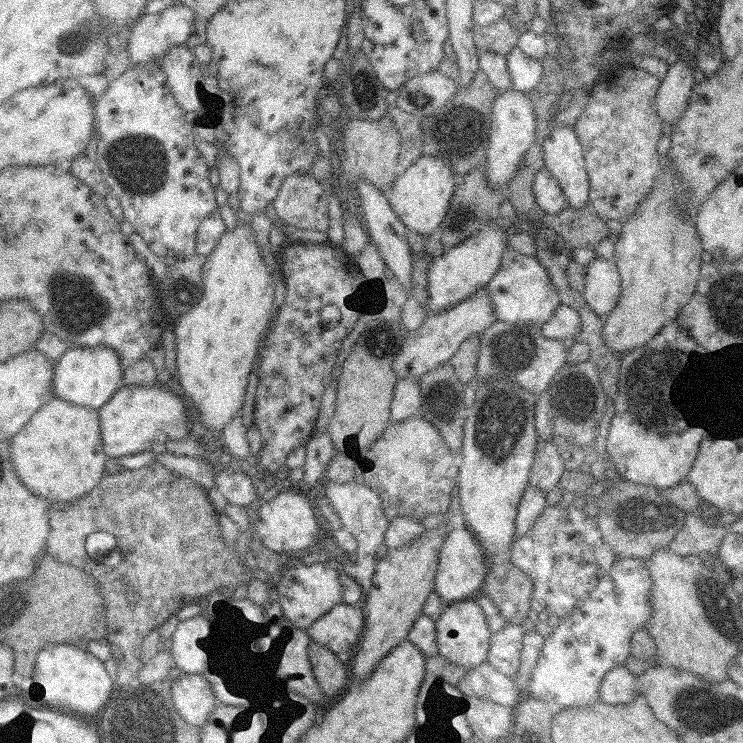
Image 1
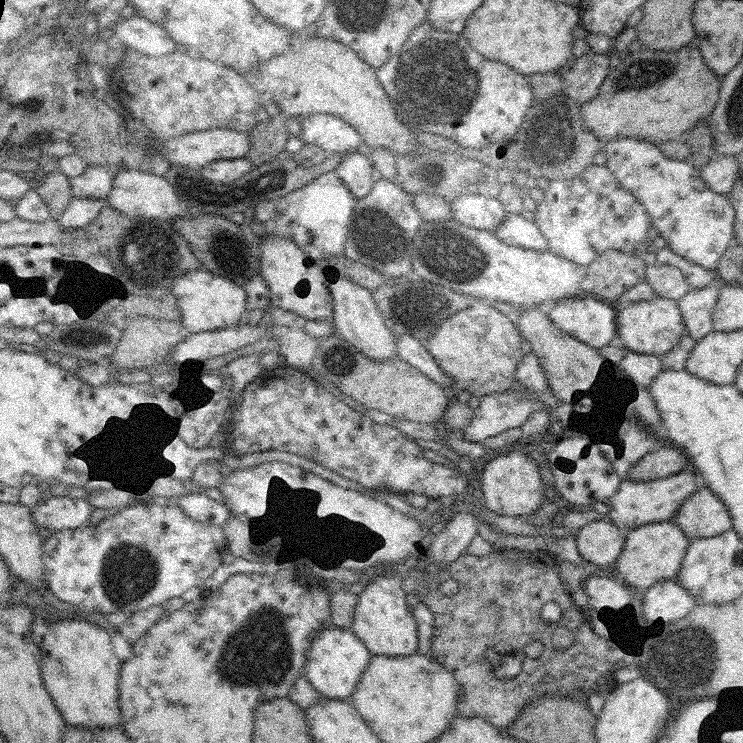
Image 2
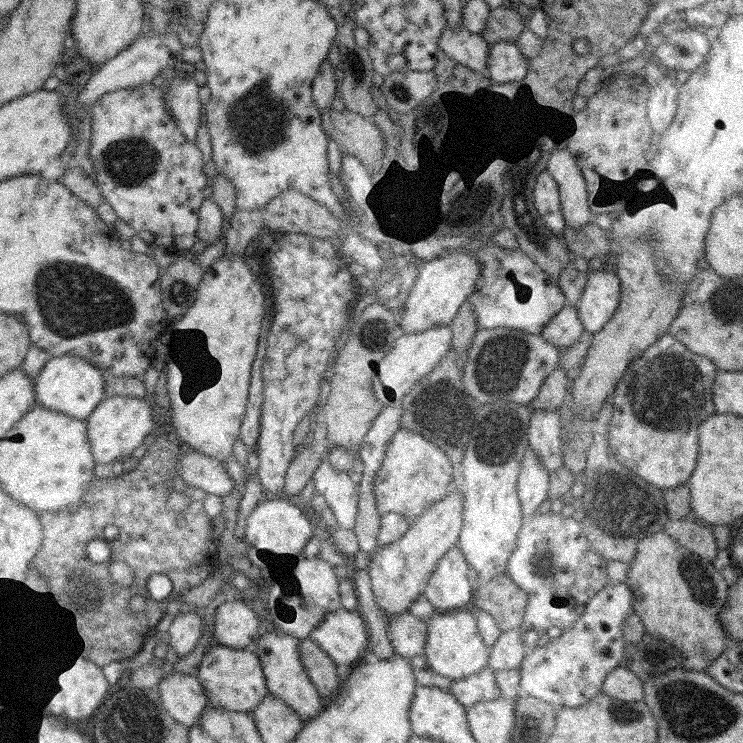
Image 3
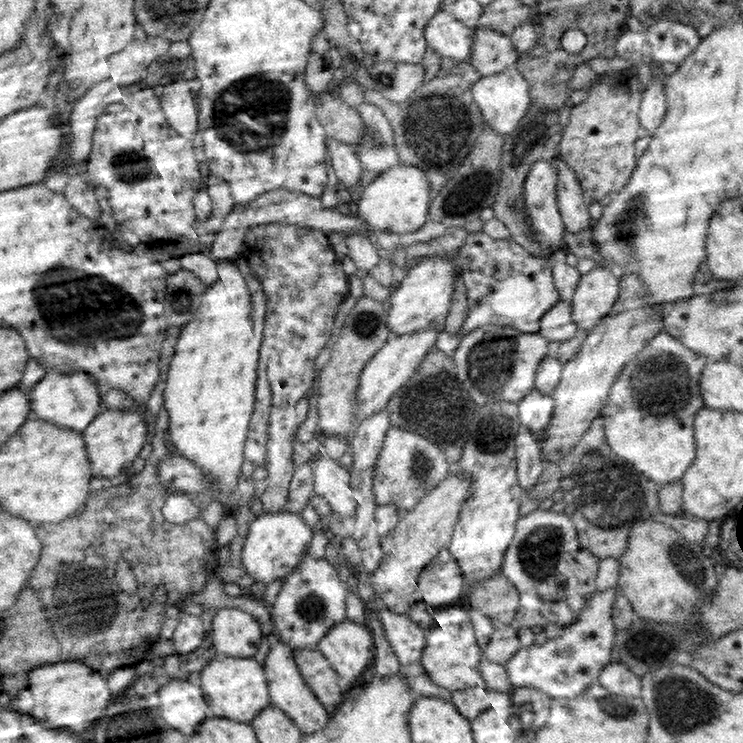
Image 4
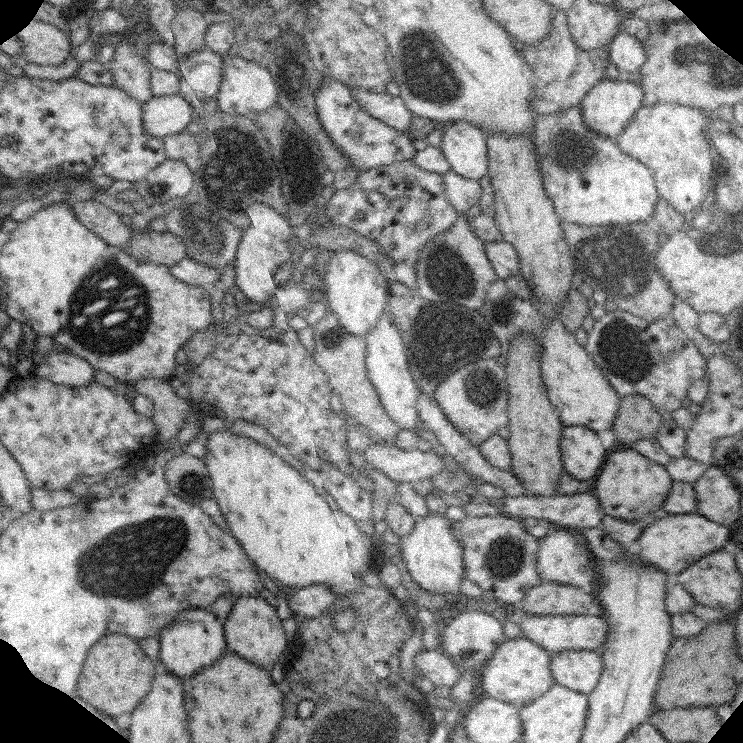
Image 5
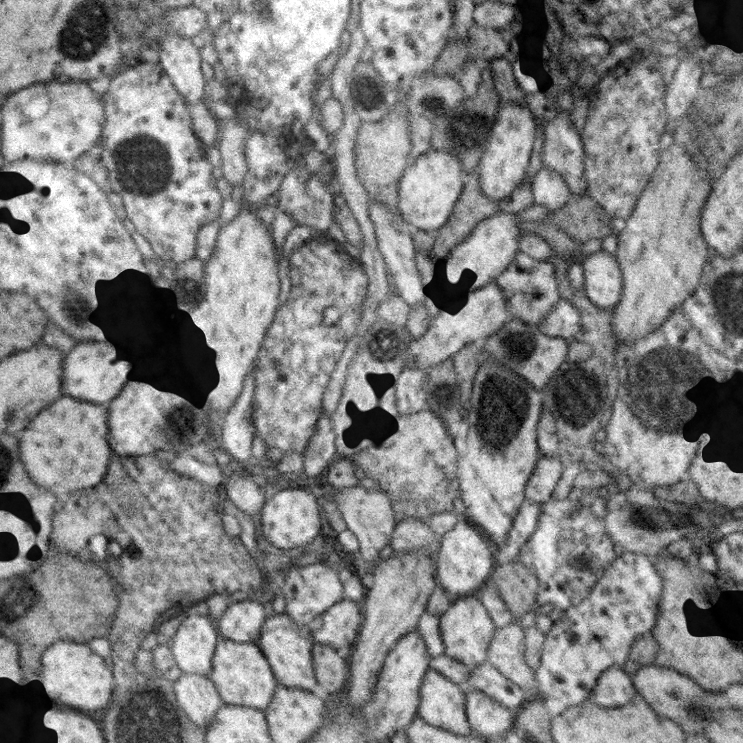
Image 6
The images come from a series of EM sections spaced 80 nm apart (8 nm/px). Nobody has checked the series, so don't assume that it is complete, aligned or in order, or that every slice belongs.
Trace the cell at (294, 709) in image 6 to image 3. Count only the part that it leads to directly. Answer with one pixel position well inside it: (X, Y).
(278, 725)

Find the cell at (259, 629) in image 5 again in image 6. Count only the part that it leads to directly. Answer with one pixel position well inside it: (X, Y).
(162, 414)

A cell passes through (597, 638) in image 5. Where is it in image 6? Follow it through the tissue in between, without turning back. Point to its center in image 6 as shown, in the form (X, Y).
(288, 646)

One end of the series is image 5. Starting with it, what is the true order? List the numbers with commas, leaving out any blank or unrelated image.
5, 4, 3, 2, 1, 6

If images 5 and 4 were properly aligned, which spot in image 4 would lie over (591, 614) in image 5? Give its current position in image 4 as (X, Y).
(324, 711)

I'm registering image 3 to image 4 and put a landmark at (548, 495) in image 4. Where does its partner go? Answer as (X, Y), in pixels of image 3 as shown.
(552, 502)

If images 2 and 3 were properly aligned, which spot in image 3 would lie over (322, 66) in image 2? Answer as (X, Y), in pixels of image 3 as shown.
(666, 276)

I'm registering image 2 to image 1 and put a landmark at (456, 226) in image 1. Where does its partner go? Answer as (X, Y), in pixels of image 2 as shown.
(241, 266)

